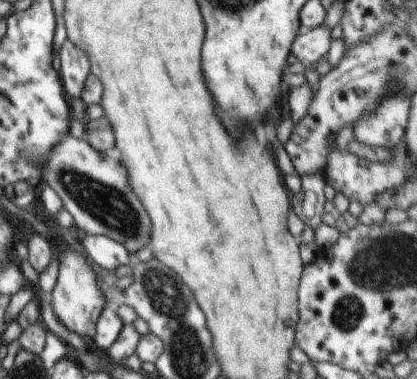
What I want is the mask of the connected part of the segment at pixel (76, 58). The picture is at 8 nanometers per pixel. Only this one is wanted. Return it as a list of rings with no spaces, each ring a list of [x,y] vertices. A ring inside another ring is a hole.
[[[66,39],[62,45],[60,58],[61,70],[59,74],[64,93],[69,101],[74,97],[80,98],[83,93],[83,83],[89,77],[89,59],[69,39]]]

